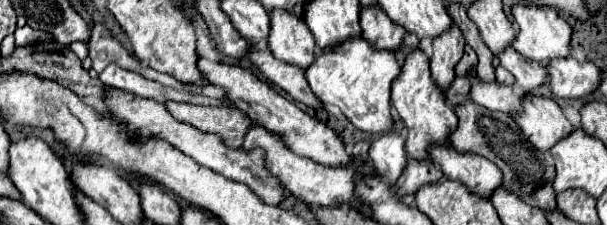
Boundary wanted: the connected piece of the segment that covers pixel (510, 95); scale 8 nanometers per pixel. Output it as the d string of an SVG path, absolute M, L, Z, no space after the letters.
M478 78L472 80L470 100L482 104L488 110L500 110L504 114L518 114L522 108L520 96L514 92L512 86L500 86L496 82L480 82Z

